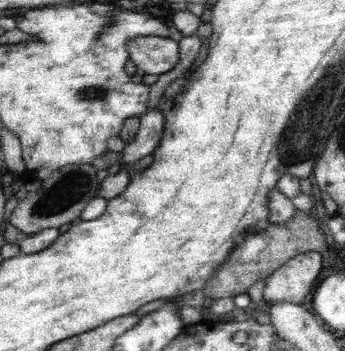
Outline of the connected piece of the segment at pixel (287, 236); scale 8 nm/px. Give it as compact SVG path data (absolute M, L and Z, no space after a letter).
M296 210L293 217L289 221L281 223L271 223L269 226L257 232L255 235L248 235L244 239L240 239L240 245L233 248L233 251L226 257L224 262L212 273L209 281L202 287L205 296L212 298L213 300L223 297L235 297L245 293L251 285L257 283L257 281L265 280L271 275L278 267L285 265L290 259L293 259L299 253L305 253L307 251L325 251L327 243L325 243L325 235L321 233L317 221L307 215L304 211Z

